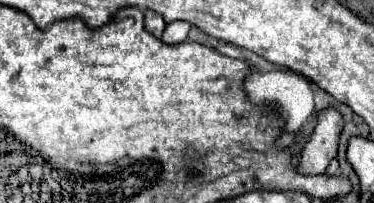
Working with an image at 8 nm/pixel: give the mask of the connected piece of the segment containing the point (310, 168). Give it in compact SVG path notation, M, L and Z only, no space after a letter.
M324 109L320 113L318 125L300 155L298 169L302 175L320 175L326 171L328 163L336 157L342 125L342 115L336 109Z

